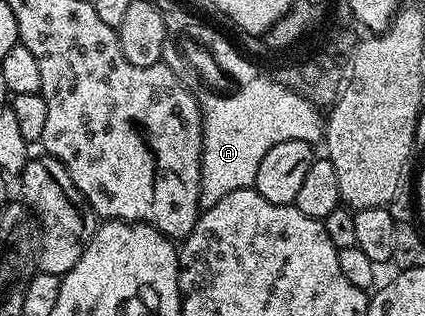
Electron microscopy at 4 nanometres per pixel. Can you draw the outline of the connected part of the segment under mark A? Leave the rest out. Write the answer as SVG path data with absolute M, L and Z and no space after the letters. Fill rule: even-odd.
M273 79L273 80L272 80L272 81L270 81L270 82L252 82L252 83L251 83L251 84L249 84L249 85L246 85L246 87L245 87L245 90L244 90L244 91L236 91L236 90L234 90L234 91L233 91L233 92L232 92L232 93L230 93L230 95L216 95L216 93L215 93L215 92L213 92L213 91L200 91L200 90L198 90L198 91L197 91L197 92L196 92L196 96L197 96L197 103L198 103L198 104L199 104L199 106L201 106L201 188L200 188L200 189L199 189L199 204L200 204L200 206L201 206L201 207L202 207L202 208L206 208L206 207L210 207L210 206L211 206L211 205L215 205L215 201L220 201L220 200L221 200L221 198L222 198L222 197L227 197L227 193L231 193L231 192L232 192L232 191L234 191L234 190L235 190L235 189L243 189L243 188L244 188L244 187L253 187L253 182L254 182L254 181L255 181L255 173L259 173L259 161L263 161L263 156L265 156L265 155L266 155L266 153L267 153L267 149L271 149L271 145L279 145L279 141L307 141L307 142L308 142L308 143L312 143L312 144L316 144L316 143L317 143L317 142L318 142L318 140L320 140L320 139L321 139L321 138L322 138L322 135L323 135L323 115L322 115L322 112L321 112L321 111L320 111L320 110L318 110L318 108L317 108L317 107L316 107L316 106L314 106L314 104L313 104L313 102L312 102L312 100L310 100L310 99L309 99L309 98L306 98L306 97L305 97L305 95L304 95L304 94L302 94L302 92L301 92L301 91L300 91L300 90L297 90L297 89L294 89L294 88L293 88L293 87L292 87L292 86L285 86L285 85L283 85L283 84L277 84L277 83L276 83L276 81L274 81L274 79ZM217 125L221 125L221 127L227 127L227 129L247 129L247 131L217 131L217 129L215 129L215 127L217 127Z

